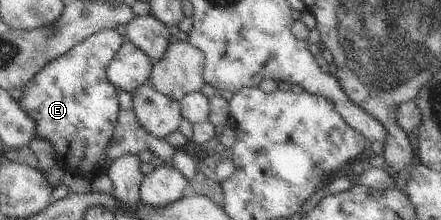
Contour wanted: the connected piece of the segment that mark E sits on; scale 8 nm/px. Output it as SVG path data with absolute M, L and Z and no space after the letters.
M116 29L94 33L70 48L68 52L47 62L25 84L24 94L17 100L17 103L25 110L25 114L35 122L34 137L50 142L50 146L54 148L55 162L65 173L92 180L108 170L108 166L105 166L109 158L106 151L110 148L113 139L120 107L117 88L107 80L106 69L124 40L118 35Z

